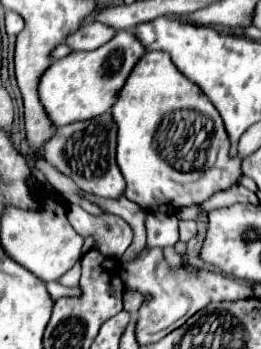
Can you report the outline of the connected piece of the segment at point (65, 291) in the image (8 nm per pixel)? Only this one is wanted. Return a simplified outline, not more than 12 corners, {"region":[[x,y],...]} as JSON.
{"region":[[48,283],[52,299],[80,297],[80,287],[62,287],[62,283]]}

